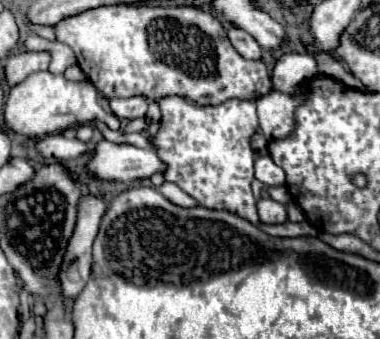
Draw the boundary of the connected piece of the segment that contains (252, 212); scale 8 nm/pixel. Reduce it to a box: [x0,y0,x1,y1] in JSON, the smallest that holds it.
[97,97,317,237]

